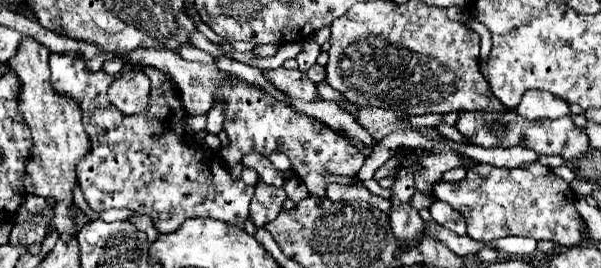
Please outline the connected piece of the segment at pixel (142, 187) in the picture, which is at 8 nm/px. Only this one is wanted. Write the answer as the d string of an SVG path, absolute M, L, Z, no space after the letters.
M52 53L50 55L50 71L52 71L52 87L56 93L70 97L78 103L82 111L82 123L92 137L92 157L88 161L80 161L80 189L84 193L90 209L102 213L106 209L130 209L134 213L144 213L152 217L156 229L160 233L176 231L186 219L194 217L212 217L224 221L226 225L234 225L244 229L248 219L248 205L254 195L254 187L246 185L242 179L234 179L230 171L224 167L220 155L206 149L202 143L192 143L184 125L170 125L170 119L154 119L152 115L124 115L108 101L108 85L112 83L112 75L104 71L90 73L84 69L84 59L74 53Z

